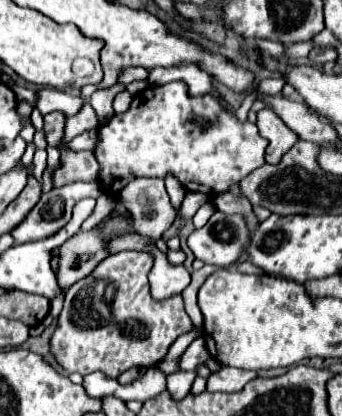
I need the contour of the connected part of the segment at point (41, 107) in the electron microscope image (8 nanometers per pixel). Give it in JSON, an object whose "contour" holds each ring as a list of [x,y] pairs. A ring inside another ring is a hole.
{"contour":[[[39,88],[39,90],[35,90],[35,96],[37,96],[35,106],[37,106],[39,112],[59,110],[59,112],[65,112],[67,116],[77,114],[81,104],[85,102],[79,96],[69,96],[69,94],[61,92],[61,90],[53,90],[53,88]]]}

